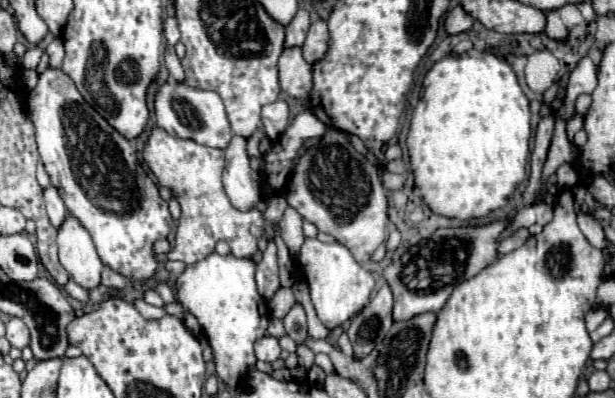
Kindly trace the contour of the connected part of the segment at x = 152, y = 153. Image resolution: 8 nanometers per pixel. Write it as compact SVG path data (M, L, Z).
M153 127L143 147L143 159L151 173L157 177L157 183L161 187L169 187L181 205L175 245L173 251L167 253L167 259L177 259L187 265L197 263L215 251L217 241L227 241L235 257L255 257L257 241L265 235L265 219L259 209L233 209L221 183L221 173L225 167L225 153L221 149L197 145L189 139L171 137L161 127Z

